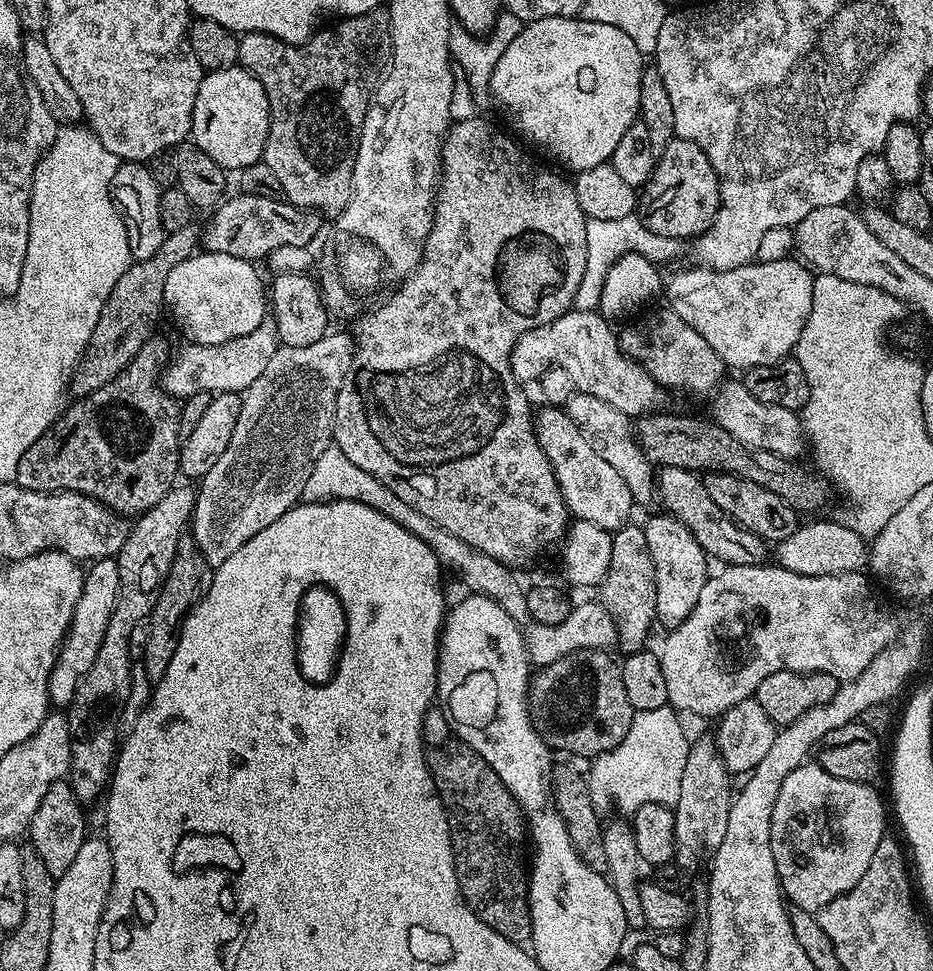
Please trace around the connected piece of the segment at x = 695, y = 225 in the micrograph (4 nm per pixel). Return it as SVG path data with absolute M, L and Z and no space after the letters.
M674 138L666 146L666 150L662 150L662 154L657 156L652 176L642 189L642 204L643 207L644 204L648 207L648 213L643 213L642 216L644 224L651 231L665 235L666 238L684 242L708 229L720 208L720 183L714 174L714 166L710 166L706 154L702 154L694 141Z

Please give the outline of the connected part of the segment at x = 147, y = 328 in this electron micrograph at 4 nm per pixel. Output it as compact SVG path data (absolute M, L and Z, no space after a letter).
M190 223L182 226L182 230L167 233L162 246L158 246L158 251L150 254L150 258L129 264L122 278L114 282L114 290L110 290L110 298L106 298L106 306L102 306L98 326L94 326L94 334L90 334L88 349L78 367L72 371L70 392L73 397L89 396L94 390L110 382L136 357L145 342L153 339L155 332L152 331L160 320L160 312L162 316L166 308L164 291L166 278L170 278L170 270L186 262L186 258L195 256L198 251L202 232L196 227L195 223Z

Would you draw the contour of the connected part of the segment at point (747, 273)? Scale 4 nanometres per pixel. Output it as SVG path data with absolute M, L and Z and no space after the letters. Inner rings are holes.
M799 259L753 262L721 272L703 266L691 267L678 273L669 284L667 281L667 303L678 314L678 318L682 318L682 322L694 326L694 330L698 330L698 334L702 334L702 338L710 342L714 354L718 354L718 358L729 369L747 370L754 366L770 366L785 359L795 349L810 314L814 279L813 273Z

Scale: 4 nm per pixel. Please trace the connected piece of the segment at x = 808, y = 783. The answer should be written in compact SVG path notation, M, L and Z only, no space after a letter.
M806 762L798 766L798 770L786 774L786 782L782 782L782 790L778 790L774 814L770 818L770 850L774 850L780 891L789 905L816 914L834 898L858 886L858 878L866 874L870 858L874 858L874 850L878 850L878 842L886 834L884 800L872 787L871 783L834 778L834 774L815 762Z

